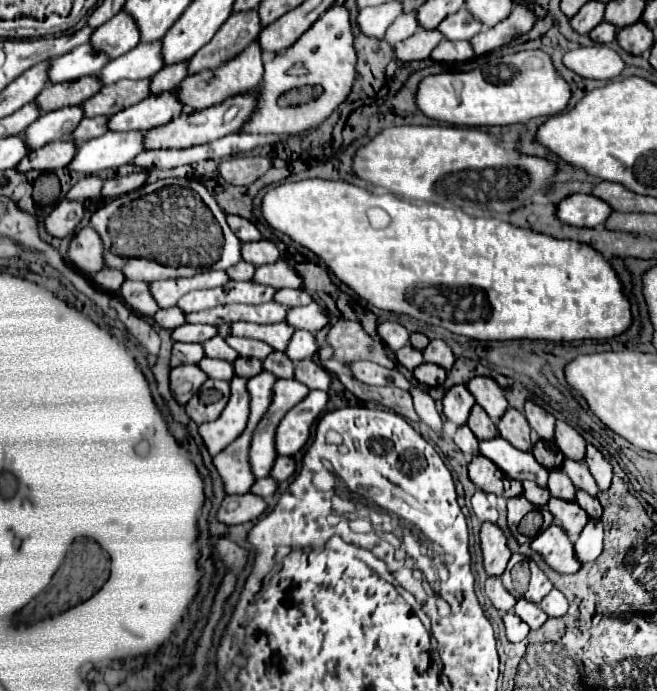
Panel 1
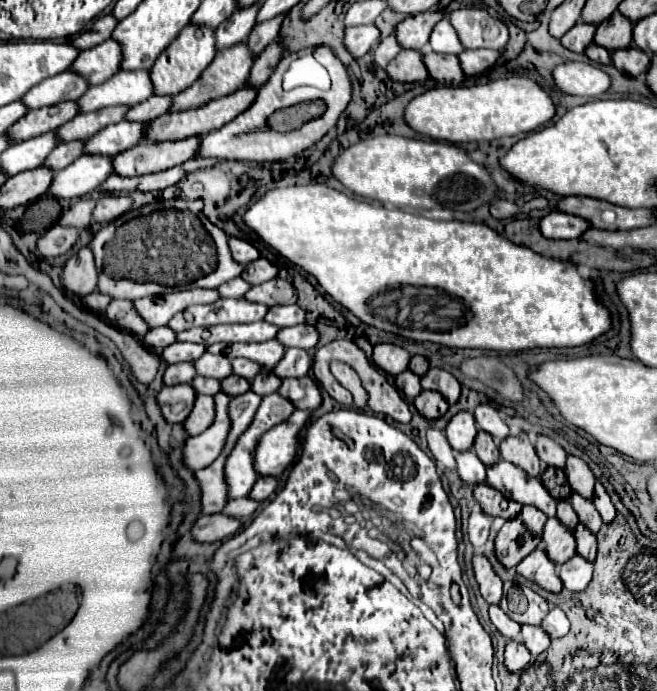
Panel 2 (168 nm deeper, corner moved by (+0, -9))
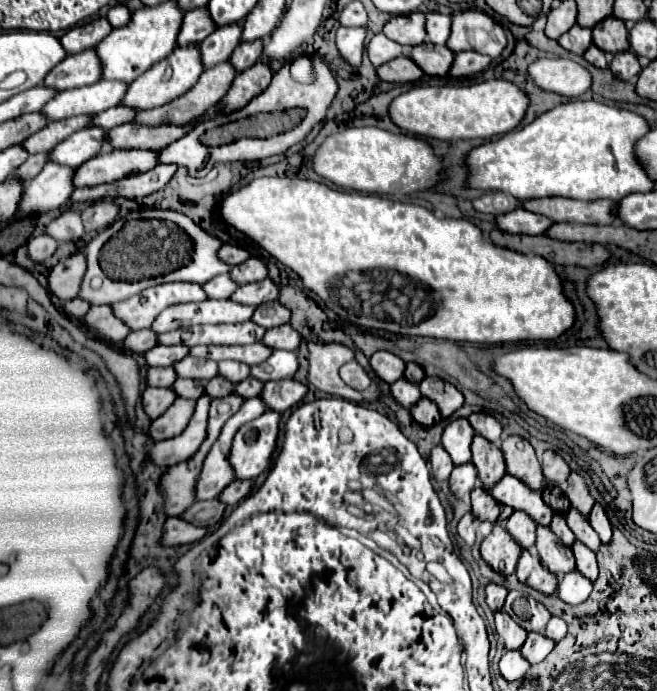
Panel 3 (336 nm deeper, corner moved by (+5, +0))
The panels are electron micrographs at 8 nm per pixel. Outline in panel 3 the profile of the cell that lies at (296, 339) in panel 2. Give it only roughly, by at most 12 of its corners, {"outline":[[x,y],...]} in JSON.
{"outline":[[289,324],[265,334],[271,350],[299,348],[301,336]]}

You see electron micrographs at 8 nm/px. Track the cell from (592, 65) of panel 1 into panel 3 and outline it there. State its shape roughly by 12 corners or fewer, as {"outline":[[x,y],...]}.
{"outline":[[543,58],[529,66],[535,86],[577,98],[591,74],[577,62]]}

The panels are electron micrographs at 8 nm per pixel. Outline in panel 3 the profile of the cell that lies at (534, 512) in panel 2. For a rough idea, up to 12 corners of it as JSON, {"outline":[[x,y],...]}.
{"outline":[[513,512],[505,530],[525,550],[535,544],[533,518]]}

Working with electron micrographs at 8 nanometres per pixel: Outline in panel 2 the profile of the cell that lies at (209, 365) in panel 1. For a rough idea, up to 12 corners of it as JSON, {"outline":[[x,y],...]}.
{"outline":[[196,375],[192,387],[196,393],[216,395],[220,381]]}

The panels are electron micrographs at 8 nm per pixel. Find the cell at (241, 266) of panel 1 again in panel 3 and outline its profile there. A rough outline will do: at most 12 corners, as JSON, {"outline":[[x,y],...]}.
{"outline":[[227,274],[203,284],[207,298],[225,300],[237,284]]}

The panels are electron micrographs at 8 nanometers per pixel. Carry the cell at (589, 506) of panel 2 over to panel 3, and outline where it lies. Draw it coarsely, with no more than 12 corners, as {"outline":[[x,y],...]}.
{"outline":[[569,510],[567,524],[591,552],[601,540],[577,510]]}

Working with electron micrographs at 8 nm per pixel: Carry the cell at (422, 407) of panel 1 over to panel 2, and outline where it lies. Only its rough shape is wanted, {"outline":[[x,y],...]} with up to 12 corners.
{"outline":[[428,427],[428,449],[442,469],[454,469],[454,449],[444,431]]}

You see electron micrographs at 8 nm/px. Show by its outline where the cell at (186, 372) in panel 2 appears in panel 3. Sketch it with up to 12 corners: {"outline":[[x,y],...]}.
{"outline":[[149,368],[147,386],[169,388],[177,374],[173,368]]}

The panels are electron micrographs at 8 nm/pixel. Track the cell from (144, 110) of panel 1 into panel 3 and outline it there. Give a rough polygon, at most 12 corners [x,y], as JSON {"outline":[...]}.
{"outline":[[83,128],[49,152],[49,160],[79,168],[105,144],[105,130]]}

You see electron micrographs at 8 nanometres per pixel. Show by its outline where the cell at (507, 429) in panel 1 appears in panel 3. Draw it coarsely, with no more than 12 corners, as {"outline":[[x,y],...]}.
{"outline":[[525,438],[503,442],[507,474],[535,492],[545,478],[533,446]]}

